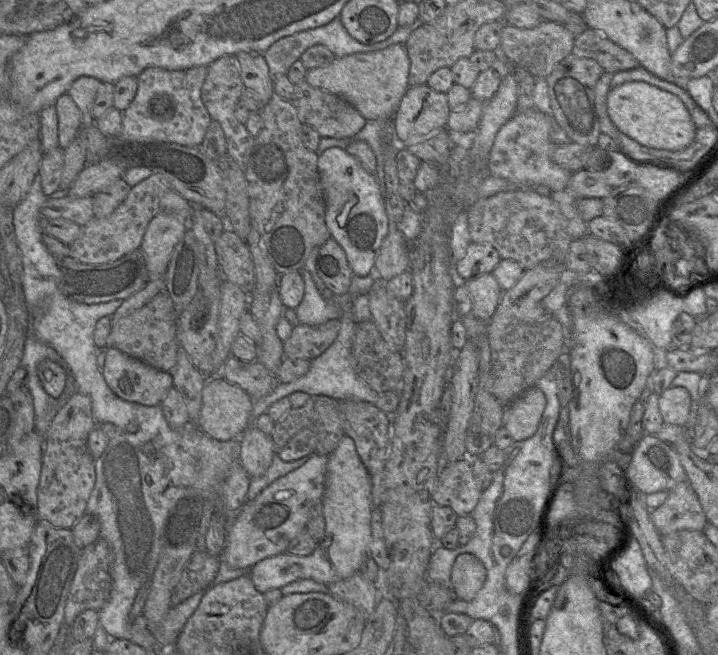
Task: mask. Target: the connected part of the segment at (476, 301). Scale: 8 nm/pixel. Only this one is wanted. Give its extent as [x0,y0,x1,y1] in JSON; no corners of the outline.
[465,273,503,322]

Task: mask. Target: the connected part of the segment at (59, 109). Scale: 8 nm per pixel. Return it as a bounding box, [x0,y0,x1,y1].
[54,93,81,148]

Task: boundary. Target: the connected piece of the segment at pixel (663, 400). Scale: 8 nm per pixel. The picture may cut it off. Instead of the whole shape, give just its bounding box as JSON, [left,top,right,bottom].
[658,387,694,425]

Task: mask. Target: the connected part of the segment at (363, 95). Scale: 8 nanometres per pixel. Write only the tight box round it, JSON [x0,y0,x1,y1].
[306,44,410,121]

